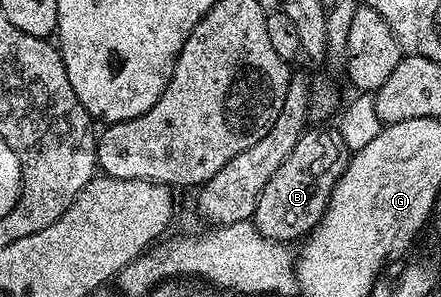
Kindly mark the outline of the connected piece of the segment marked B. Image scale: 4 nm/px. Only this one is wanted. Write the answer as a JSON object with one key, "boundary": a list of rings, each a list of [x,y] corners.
{"boundary":[[[315,125],[300,135],[293,153],[285,157],[281,169],[269,177],[269,185],[261,189],[253,216],[255,228],[278,243],[294,244],[310,235],[329,205],[329,197],[347,168],[352,152],[334,126]]]}

